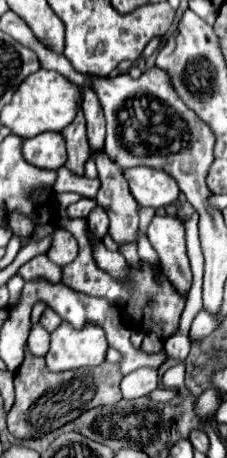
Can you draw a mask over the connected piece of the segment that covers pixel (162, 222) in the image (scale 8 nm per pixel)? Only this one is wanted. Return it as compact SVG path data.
M155 216L147 230L151 246L157 250L163 274L181 296L189 294L193 276L185 250L185 228L173 216Z

